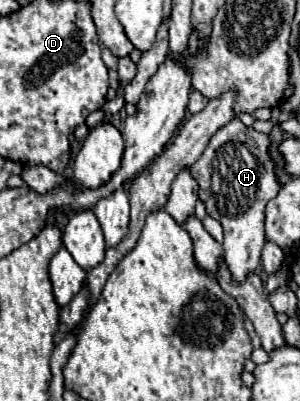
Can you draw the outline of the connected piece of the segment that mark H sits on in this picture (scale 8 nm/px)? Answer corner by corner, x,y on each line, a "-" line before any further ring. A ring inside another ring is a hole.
233,118
211,136
205,152
191,166
191,176
199,184
199,200
205,204
207,214
223,226
223,254
235,284
245,282
245,278
261,264
261,248
265,244
265,204
279,192
267,146
267,134
255,132
253,128
243,126
239,118

